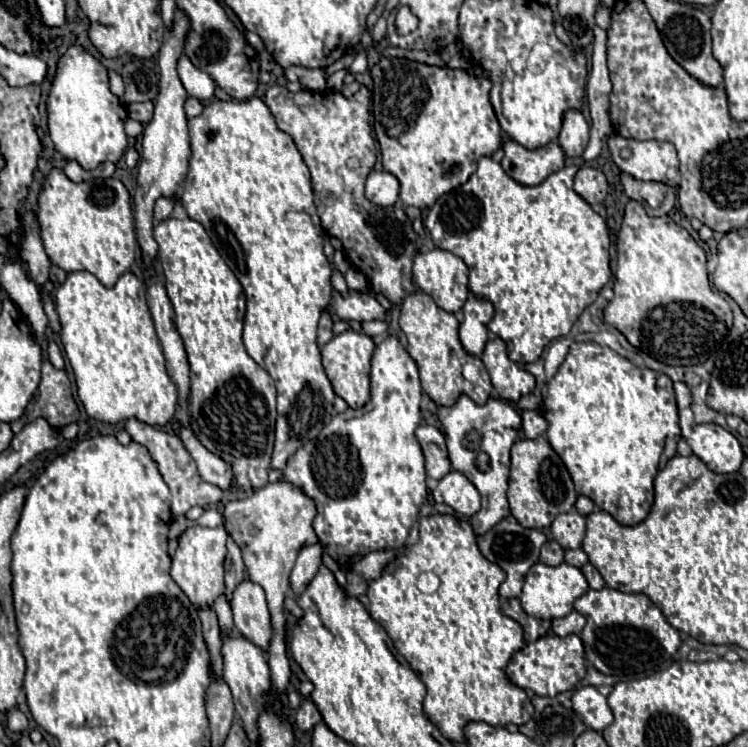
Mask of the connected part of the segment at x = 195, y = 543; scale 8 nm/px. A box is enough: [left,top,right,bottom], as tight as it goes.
[171,527,225,605]

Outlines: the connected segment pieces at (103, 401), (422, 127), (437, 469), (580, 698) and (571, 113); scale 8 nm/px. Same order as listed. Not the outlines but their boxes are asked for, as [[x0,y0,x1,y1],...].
[[55,271,177,425],[371,59,501,209],[415,425,451,479],[571,687,613,731],[559,109,589,157]]

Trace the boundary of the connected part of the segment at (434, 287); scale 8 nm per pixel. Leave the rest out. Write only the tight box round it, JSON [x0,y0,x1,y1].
[413,249,469,313]

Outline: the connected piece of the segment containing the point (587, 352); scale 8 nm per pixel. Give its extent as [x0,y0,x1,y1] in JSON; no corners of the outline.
[543,341,681,525]

